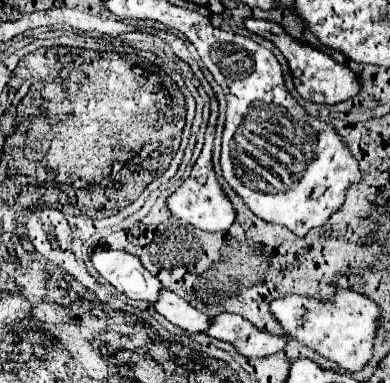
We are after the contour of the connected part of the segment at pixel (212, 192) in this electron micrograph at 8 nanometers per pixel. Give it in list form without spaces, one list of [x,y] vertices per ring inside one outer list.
[[[149,27],[136,28],[136,30],[138,30],[138,31],[140,31],[140,29],[141,29],[141,30],[144,30],[146,33],[152,33],[152,34],[154,34],[154,32],[155,32],[155,33],[159,33],[159,34],[162,34],[162,33],[164,34],[164,33],[165,33],[165,40],[166,40],[166,43],[170,46],[170,49],[172,50],[172,52],[173,52],[177,57],[179,57],[181,60],[183,60],[184,62],[186,62],[186,63],[188,63],[189,65],[191,65],[191,69],[192,69],[192,71],[193,71],[195,77],[200,81],[202,88],[204,89],[204,91],[207,93],[207,95],[208,95],[209,98],[210,98],[210,117],[209,117],[209,119],[208,119],[208,129],[206,129],[206,137],[204,137],[204,149],[202,149],[202,153],[200,153],[200,157],[198,157],[198,159],[196,159],[196,163],[194,163],[194,167],[192,167],[192,173],[190,173],[190,177],[188,177],[188,179],[186,179],[186,181],[184,181],[184,183],[182,183],[182,185],[180,185],[180,187],[178,187],[178,189],[176,189],[176,191],[174,191],[174,193],[172,193],[172,195],[170,195],[170,197],[168,197],[168,199],[166,199],[166,209],[168,209],[168,211],[170,211],[170,213],[172,213],[172,217],[176,217],[176,219],[180,219],[180,221],[186,221],[186,223],[190,223],[190,225],[194,225],[194,227],[198,227],[198,229],[202,229],[202,231],[208,231],[208,233],[214,233],[214,231],[226,231],[226,229],[228,229],[228,227],[230,227],[230,225],[232,225],[232,223],[234,223],[234,215],[236,215],[236,213],[234,213],[234,207],[232,207],[232,203],[230,203],[230,201],[228,201],[228,197],[226,197],[226,195],[224,195],[224,191],[222,191],[222,187],[220,187],[220,183],[218,183],[218,179],[216,179],[216,173],[214,173],[214,169],[212,169],[212,143],[214,143],[214,125],[216,125],[216,117],[218,117],[218,101],[217,101],[217,98],[216,98],[216,96],[215,96],[215,93],[213,92],[212,87],[210,86],[210,84],[209,84],[209,82],[207,81],[207,79],[206,79],[206,78],[204,77],[204,75],[202,74],[202,72],[201,72],[201,70],[200,70],[198,64],[197,64],[196,62],[194,62],[194,63],[192,62],[193,57],[191,56],[190,52],[188,51],[187,46],[186,46],[186,44],[185,44],[185,41],[184,41],[183,39],[181,39],[181,38],[179,38],[179,37],[173,35],[173,34],[166,33],[166,32],[163,31],[163,30],[156,30],[156,29],[149,28]]]

